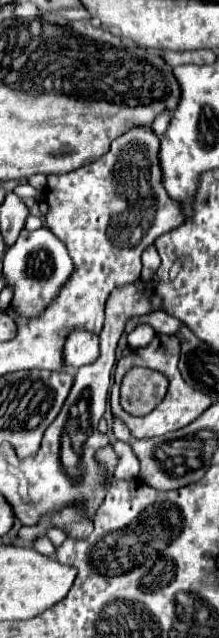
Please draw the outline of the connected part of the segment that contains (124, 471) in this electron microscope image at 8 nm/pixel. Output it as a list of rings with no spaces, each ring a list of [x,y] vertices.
[[[118,440],[114,442],[114,450],[120,456],[120,462],[116,466],[114,476],[116,478],[126,478],[126,480],[134,480],[140,474],[140,462],[138,458],[134,458],[134,452],[130,452],[128,444],[118,444]]]

